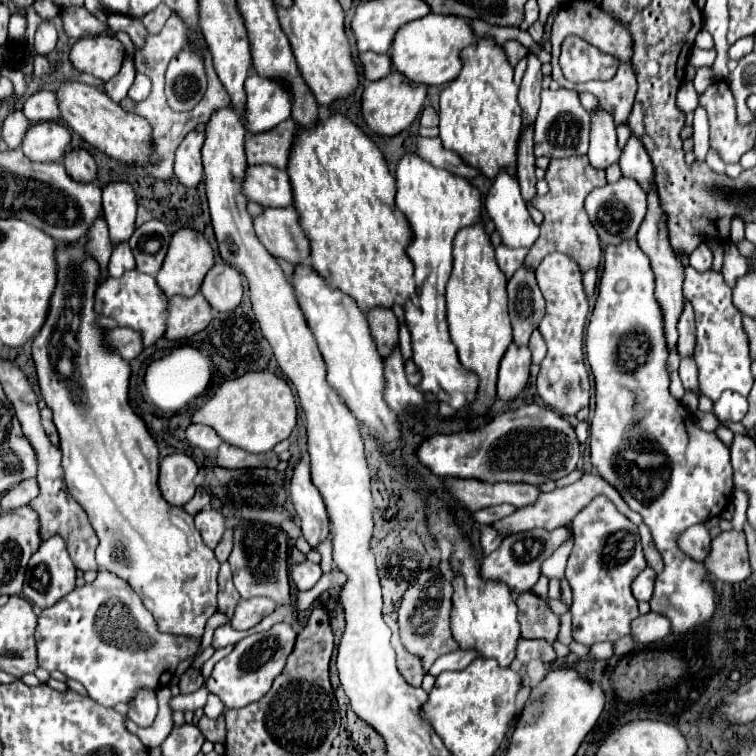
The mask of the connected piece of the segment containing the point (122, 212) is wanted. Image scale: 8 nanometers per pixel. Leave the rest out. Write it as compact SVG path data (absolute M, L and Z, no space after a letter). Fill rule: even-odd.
M110 182L104 186L104 218L114 244L126 242L134 232L136 194L128 182Z

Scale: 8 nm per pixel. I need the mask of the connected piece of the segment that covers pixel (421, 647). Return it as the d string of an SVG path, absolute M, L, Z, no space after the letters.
M442 560L442 566L436 570L426 570L420 578L406 590L400 610L398 610L398 626L402 644L408 652L418 654L424 662L424 670L428 670L434 660L442 654L456 650L456 640L450 632L450 610L452 610L452 578L454 572L450 570L450 562Z

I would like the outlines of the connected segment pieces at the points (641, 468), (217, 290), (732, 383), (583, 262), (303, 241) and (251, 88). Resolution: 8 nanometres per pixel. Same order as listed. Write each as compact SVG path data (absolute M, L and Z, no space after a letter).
M626 240L618 246L608 246L606 248L606 254L604 254L604 272L602 272L602 278L600 278L600 286L598 286L598 298L594 304L594 312L592 312L592 318L590 318L590 324L588 324L588 330L586 330L586 356L588 356L588 364L590 364L590 370L594 374L594 382L596 382L596 412L594 412L594 418L590 422L590 448L592 448L592 464L596 466L598 474L608 480L618 492L620 496L628 502L628 506L642 514L644 518L644 524L650 528L652 532L652 540L654 540L654 546L656 550L662 554L664 558L664 570L658 574L656 578L656 586L654 586L654 596L650 600L650 606L654 612L660 612L664 616L668 616L672 620L672 632L676 634L684 634L684 632L690 632L692 628L700 626L700 624L706 624L714 610L716 610L716 598L714 598L714 578L710 572L706 572L704 564L702 562L696 562L692 560L690 556L686 556L680 548L678 548L678 536L694 526L694 524L706 524L710 518L714 516L720 516L724 512L724 508L730 504L730 496L732 496L732 466L730 466L730 448L714 434L714 432L704 432L696 426L694 422L694 416L688 414L688 410L670 394L668 386L670 386L670 376L668 376L668 370L666 370L666 360L668 360L668 346L666 346L666 340L664 340L664 316L660 316L660 304L656 304L656 298L654 298L654 274L652 274L652 268L650 268L650 260L648 256L640 250L638 242L636 240Z
M214 264L214 268L204 278L200 288L208 304L218 312L234 310L242 300L242 278L240 272L228 264Z
M686 266L684 298L692 302L696 314L694 358L700 372L702 394L712 402L716 402L724 390L748 396L754 384L750 374L752 362L748 356L748 338L742 326L742 312L732 304L732 288L726 286L720 272L696 272L692 266Z
M586 156L552 158L550 166L546 170L546 180L548 180L550 192L546 196L536 196L532 200L532 206L544 214L544 222L540 226L540 236L534 242L534 246L530 248L530 254L526 256L524 264L536 268L538 260L548 256L550 252L568 252L580 264L584 288L586 288L588 296L592 296L592 292L596 288L596 280L598 280L598 264L602 258L602 246L600 246L596 230L592 228L592 222L588 220L584 200L586 200L588 192L606 184L604 170L592 168Z
M292 206L266 208L262 216L254 218L254 228L266 250L290 264L310 262L310 240L300 228L300 216Z
M250 74L244 90L246 106L240 118L252 134L268 132L276 128L276 124L290 118L292 96L286 92L286 86L282 82Z

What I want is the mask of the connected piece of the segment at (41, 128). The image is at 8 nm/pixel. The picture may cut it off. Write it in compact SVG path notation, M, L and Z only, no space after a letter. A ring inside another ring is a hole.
M40 122L32 124L24 136L22 150L30 160L62 160L70 146L72 134L64 124L58 122Z

